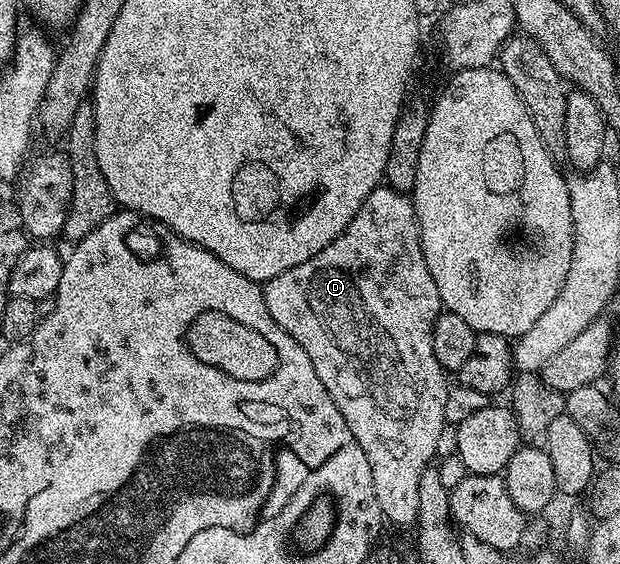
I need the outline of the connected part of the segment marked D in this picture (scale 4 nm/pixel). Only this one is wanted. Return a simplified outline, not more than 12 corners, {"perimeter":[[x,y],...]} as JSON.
{"perimeter":[[374,187],[262,284],[388,524],[445,426],[410,194]]}

